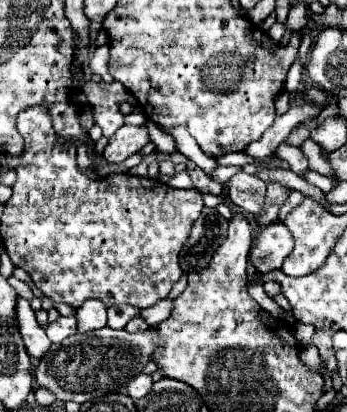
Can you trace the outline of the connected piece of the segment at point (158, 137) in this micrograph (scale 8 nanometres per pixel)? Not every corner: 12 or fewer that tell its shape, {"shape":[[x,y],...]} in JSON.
{"shape":[[152,121],[146,125],[158,151],[177,151],[172,136]]}

